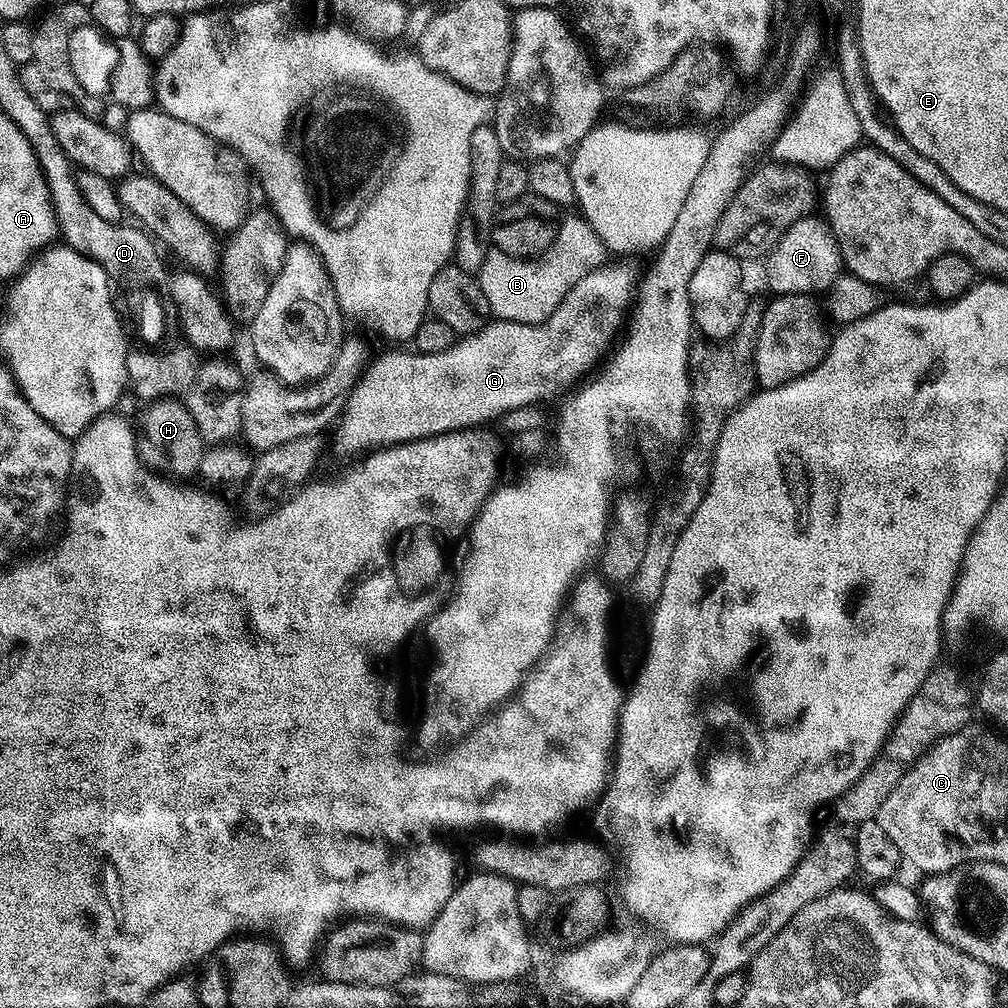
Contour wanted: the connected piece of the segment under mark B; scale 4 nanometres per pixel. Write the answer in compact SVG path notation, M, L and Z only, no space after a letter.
M568 214L559 221L554 242L538 257L530 260L514 259L512 256L503 254L497 248L491 247L485 251L485 256L481 270L477 275L476 281L484 297L485 305L495 319L522 322L523 324L541 324L550 314L556 312L566 296L584 278L603 265L608 258L608 251L604 244L580 244L580 240L588 240L588 231L592 229L586 225L584 232L578 238L578 214Z

